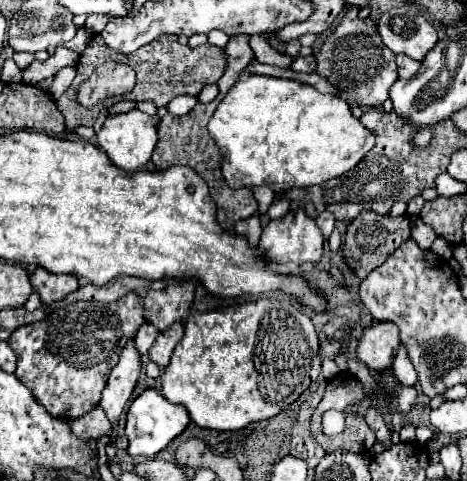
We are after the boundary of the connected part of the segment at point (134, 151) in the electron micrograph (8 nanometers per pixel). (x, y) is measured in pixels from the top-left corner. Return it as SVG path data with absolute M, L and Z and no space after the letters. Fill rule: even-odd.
M130 110L126 114L116 114L106 118L102 130L98 132L98 144L108 154L112 164L116 164L122 170L134 172L134 170L146 170L146 164L152 156L152 150L156 146L156 124L158 116L148 116L140 110Z

